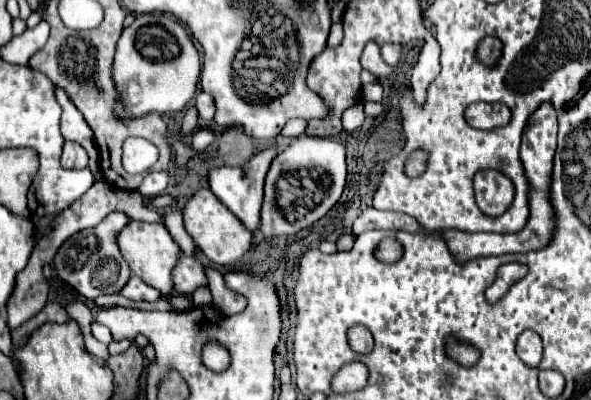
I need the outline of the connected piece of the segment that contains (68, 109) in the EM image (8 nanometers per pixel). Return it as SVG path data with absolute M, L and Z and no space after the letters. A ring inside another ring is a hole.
M55 88L55 94L57 94L59 106L63 108L63 116L60 120L60 131L63 138L73 140L87 150L87 154L91 156L89 170L95 172L99 168L99 150L97 150L97 142L93 138L93 132L89 130L85 118L81 118L75 104L69 100L67 92L63 88Z

